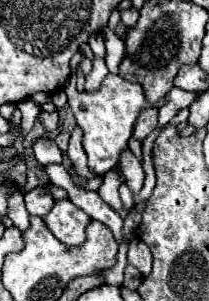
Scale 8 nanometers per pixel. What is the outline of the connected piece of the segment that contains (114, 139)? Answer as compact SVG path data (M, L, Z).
M71 74L63 90L67 95L69 106L73 108L77 124L83 128L83 148L89 156L87 166L93 174L99 174L99 176L107 174L109 170L113 170L117 166L121 152L127 150L129 138L133 136L135 120L141 114L141 110L145 110L145 108L158 109L165 102L165 98L162 98L159 102L151 104L145 98L141 84L127 82L125 78L121 78L117 74L109 74L103 80L101 90L93 92L93 94L87 94L85 91L79 92L76 89L75 76Z

